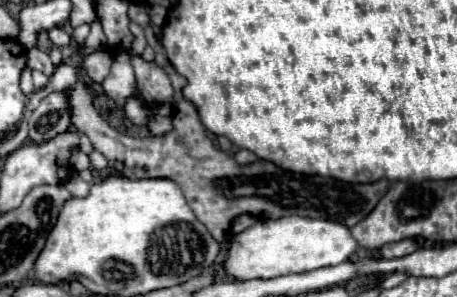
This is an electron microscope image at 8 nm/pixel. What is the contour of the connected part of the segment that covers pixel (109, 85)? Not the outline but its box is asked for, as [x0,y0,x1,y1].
[102,53,136,107]

